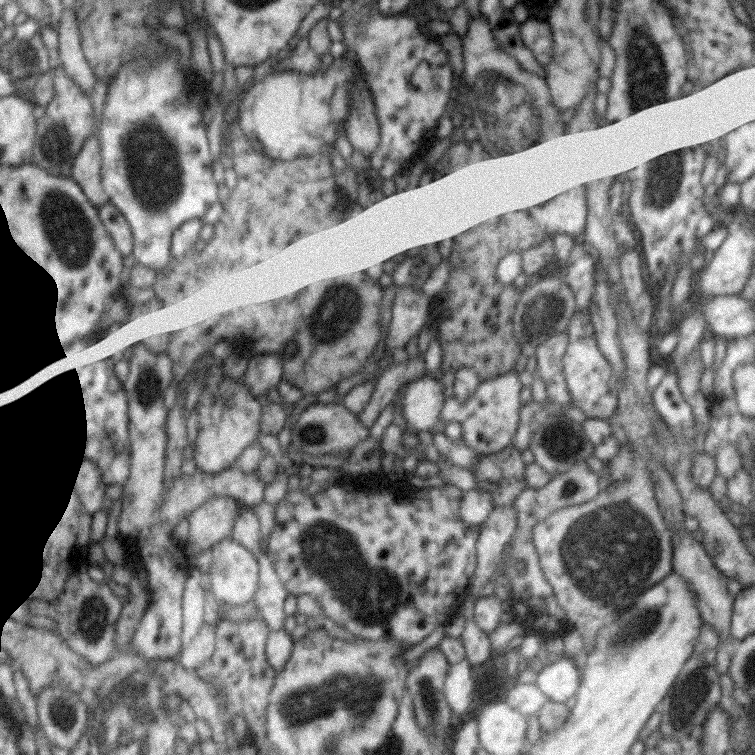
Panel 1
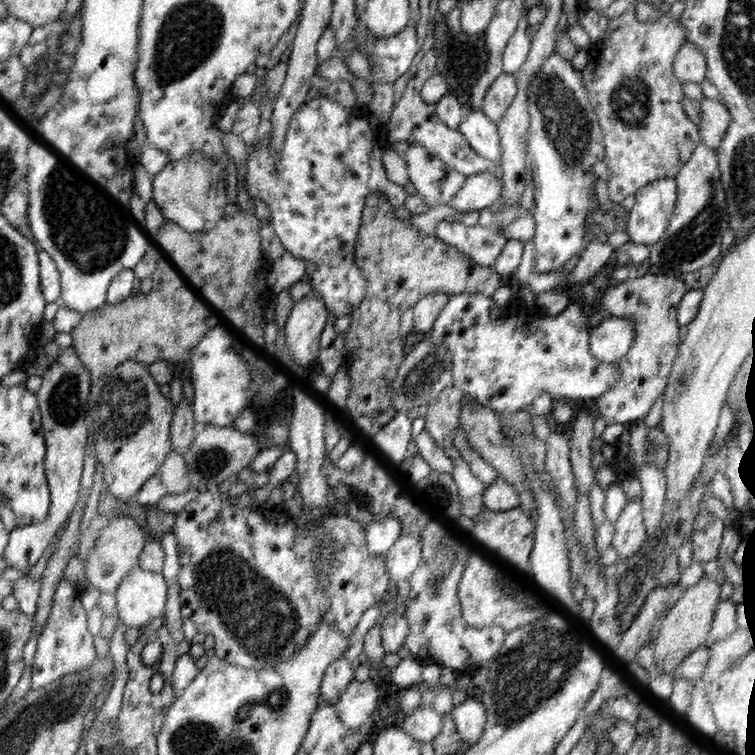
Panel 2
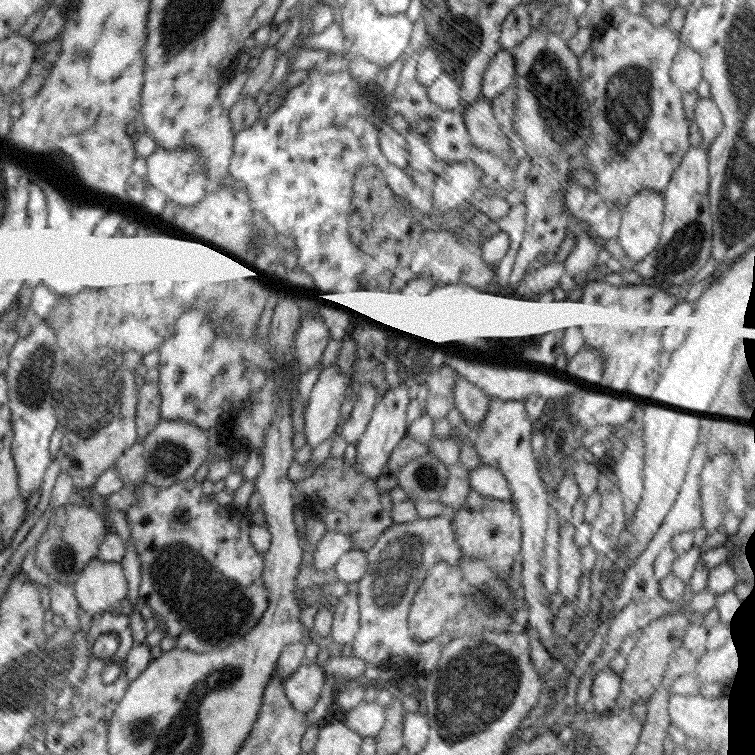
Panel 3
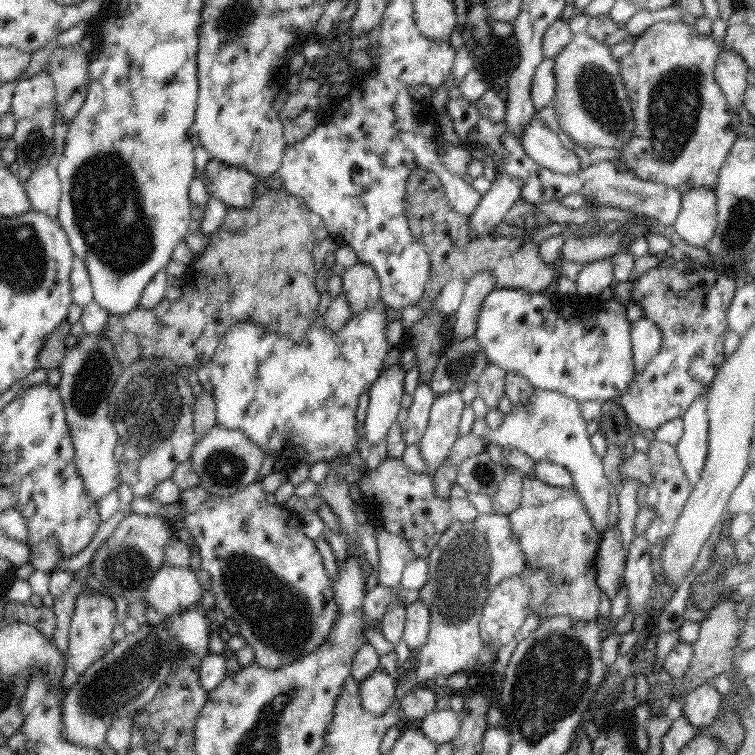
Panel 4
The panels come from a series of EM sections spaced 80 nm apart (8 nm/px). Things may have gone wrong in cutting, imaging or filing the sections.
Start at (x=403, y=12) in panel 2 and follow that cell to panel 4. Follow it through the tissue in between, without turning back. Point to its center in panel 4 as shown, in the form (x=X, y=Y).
(x=434, y=13)

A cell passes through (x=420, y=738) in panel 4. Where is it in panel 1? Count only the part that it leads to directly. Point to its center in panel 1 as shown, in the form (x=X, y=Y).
(x=502, y=729)

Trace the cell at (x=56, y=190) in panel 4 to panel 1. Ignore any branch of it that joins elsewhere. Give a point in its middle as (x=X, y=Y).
(x=87, y=172)

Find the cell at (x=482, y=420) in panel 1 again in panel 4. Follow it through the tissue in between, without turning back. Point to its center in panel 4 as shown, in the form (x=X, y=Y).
(x=446, y=413)

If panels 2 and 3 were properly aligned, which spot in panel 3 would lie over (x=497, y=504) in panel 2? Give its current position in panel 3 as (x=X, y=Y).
(x=487, y=494)

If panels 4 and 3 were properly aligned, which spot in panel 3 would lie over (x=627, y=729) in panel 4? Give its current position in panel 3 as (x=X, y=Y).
(x=547, y=747)

